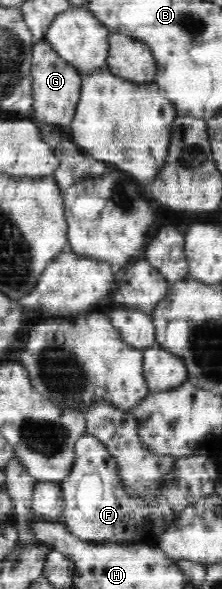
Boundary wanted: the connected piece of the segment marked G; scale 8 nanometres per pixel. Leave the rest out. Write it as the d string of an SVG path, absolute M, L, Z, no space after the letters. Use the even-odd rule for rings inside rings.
M44 39L33 46L29 75L32 77L33 98L29 115L37 118L44 126L48 126L48 124L68 124L74 118L84 76L80 75L80 72L70 62L60 58L58 51Z

